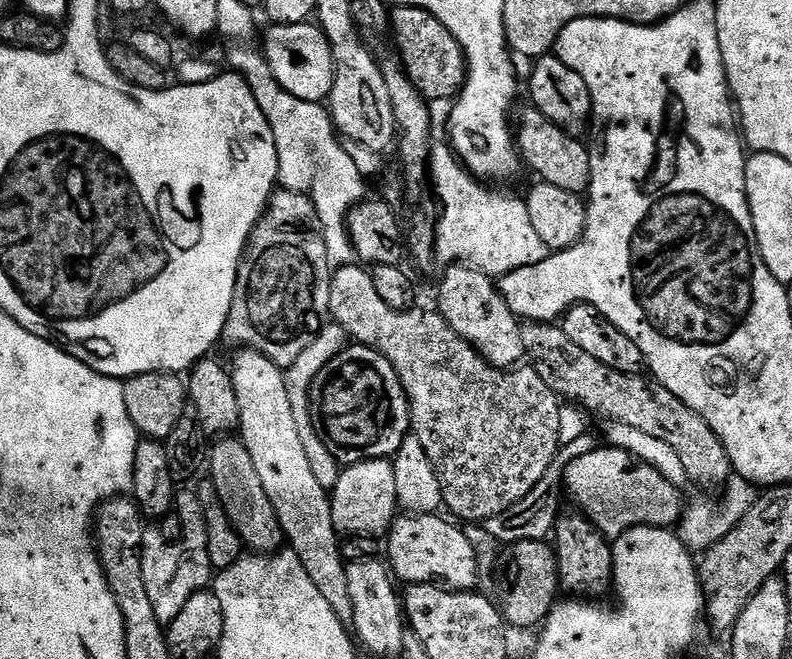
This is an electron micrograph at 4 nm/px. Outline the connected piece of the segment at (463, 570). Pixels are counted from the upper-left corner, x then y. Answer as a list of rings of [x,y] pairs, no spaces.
[[[440,514],[397,515],[386,533],[386,560],[390,571],[397,581],[405,580],[403,583],[408,586],[439,582],[458,592],[475,589],[482,577],[474,546],[470,546],[470,538],[466,538],[463,527],[457,526],[451,519],[443,520],[442,517]]]

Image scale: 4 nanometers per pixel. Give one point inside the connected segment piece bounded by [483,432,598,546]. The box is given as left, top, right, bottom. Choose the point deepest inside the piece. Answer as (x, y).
(532, 519)

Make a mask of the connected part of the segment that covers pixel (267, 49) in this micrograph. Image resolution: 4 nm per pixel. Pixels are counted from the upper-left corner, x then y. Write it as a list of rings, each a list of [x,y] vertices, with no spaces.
[[[307,23],[269,27],[269,32],[262,36],[262,51],[274,78],[278,78],[287,92],[294,94],[294,98],[318,104],[331,97],[336,69],[327,43],[322,42],[319,35],[311,36],[308,27]]]

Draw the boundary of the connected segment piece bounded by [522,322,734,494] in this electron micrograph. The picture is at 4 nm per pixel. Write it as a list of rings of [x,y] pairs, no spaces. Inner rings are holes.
[[[552,322],[525,323],[522,327],[522,346],[527,363],[538,374],[538,378],[542,378],[542,382],[546,382],[546,386],[550,386],[550,390],[556,392],[557,396],[579,406],[588,414],[597,412],[606,422],[634,426],[634,430],[642,430],[642,434],[650,434],[653,438],[666,442],[666,446],[672,447],[677,452],[679,460],[682,461],[682,470],[686,470],[688,475],[687,483],[701,488],[704,491],[701,493],[723,493],[727,489],[728,480],[734,473],[730,458],[726,454],[726,446],[722,446],[722,438],[718,438],[718,434],[710,430],[702,414],[690,410],[690,406],[686,406],[682,398],[670,394],[670,390],[666,390],[666,386],[659,384],[651,375],[626,374],[622,370],[610,370],[610,366],[598,362],[598,358],[586,354],[582,346],[570,342],[570,338],[566,338],[563,327]]]

